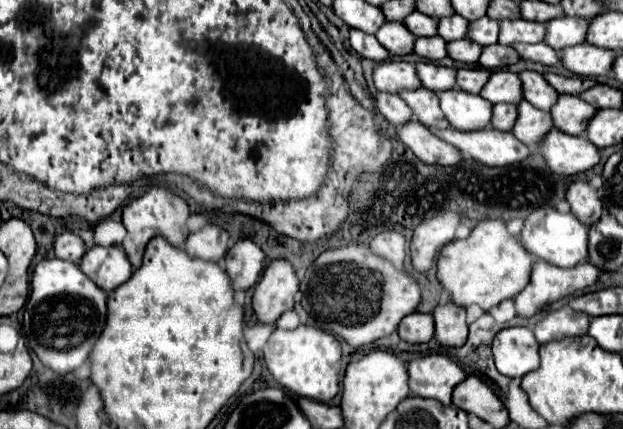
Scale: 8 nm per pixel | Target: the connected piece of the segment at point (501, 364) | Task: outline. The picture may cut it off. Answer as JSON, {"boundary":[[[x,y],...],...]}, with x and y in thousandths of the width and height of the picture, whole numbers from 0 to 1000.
{"boundary":[[[851,762],[806,767],[790,800],[796,860],[822,883],[841,879],[867,851],[864,809],[867,800],[860,795]]]}

